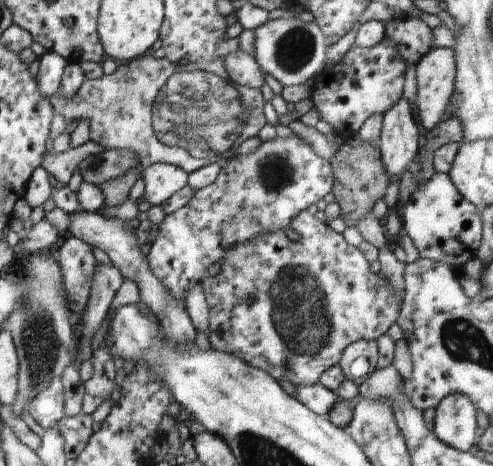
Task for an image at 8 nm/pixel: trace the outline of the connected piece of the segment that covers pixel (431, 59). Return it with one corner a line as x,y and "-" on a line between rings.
434,46
416,63
417,92
415,103
418,116
420,116
420,124
424,125
425,131
431,131
443,119
444,112
447,112
448,102
455,94
457,70
455,52
450,48
436,48

